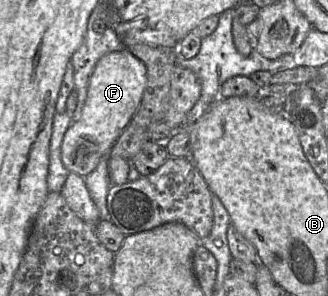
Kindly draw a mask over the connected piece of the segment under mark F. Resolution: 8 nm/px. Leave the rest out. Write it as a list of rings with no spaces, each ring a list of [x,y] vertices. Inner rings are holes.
[[[126,48],[102,56],[89,79],[87,98],[79,120],[72,122],[61,144],[61,160],[69,172],[91,173],[102,157],[108,157],[122,131],[135,115],[146,86],[144,63]]]

